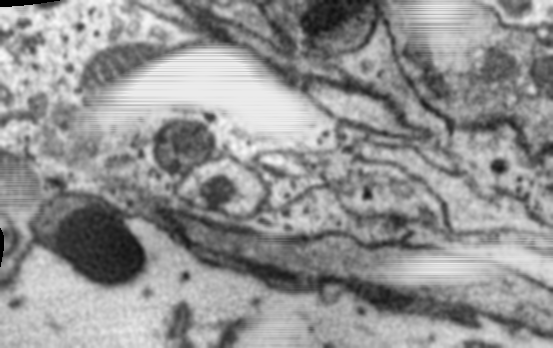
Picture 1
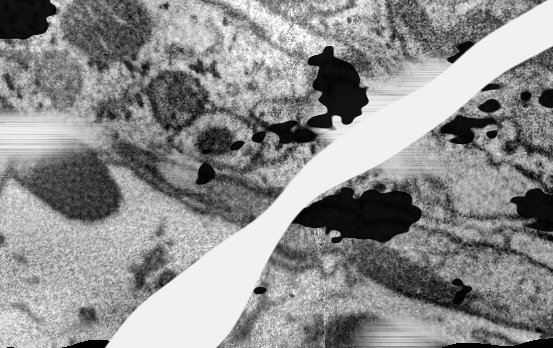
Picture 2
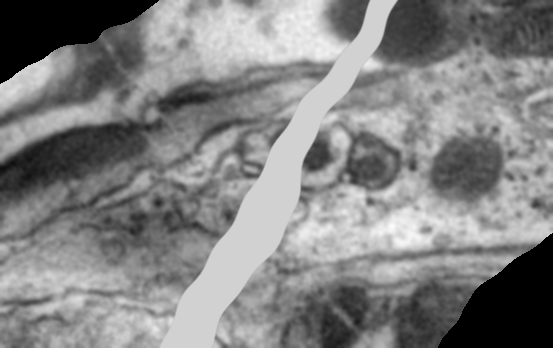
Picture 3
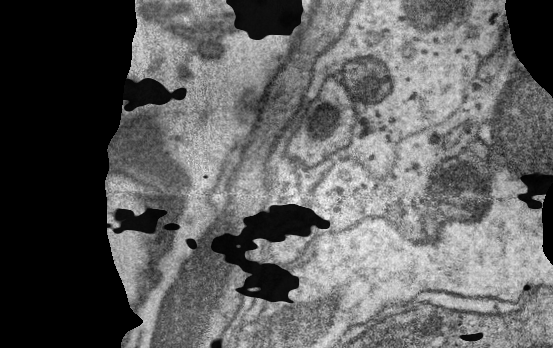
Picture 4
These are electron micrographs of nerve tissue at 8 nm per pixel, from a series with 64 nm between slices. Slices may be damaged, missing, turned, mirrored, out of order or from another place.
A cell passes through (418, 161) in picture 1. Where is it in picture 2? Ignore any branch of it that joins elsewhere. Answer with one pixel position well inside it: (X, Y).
(475, 187)

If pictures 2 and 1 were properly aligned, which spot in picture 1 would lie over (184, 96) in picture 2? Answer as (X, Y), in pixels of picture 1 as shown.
(192, 143)

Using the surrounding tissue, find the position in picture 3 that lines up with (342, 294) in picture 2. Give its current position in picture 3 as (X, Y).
(117, 97)

